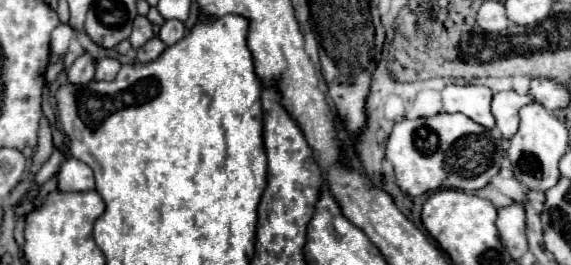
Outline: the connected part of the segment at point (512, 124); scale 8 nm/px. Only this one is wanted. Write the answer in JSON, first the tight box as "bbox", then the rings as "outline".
{"bbox":[491,90,533,138],"outline":[[[513,90],[493,94],[491,114],[495,118],[495,124],[497,124],[499,132],[505,138],[511,138],[517,132],[517,128],[519,128],[519,108],[529,104],[531,100],[533,100],[531,96],[521,96]]]}

